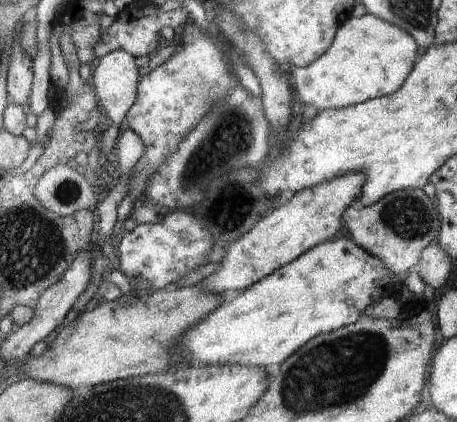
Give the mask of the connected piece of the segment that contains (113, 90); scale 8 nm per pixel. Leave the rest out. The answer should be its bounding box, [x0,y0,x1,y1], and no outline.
[91,49,138,124]

